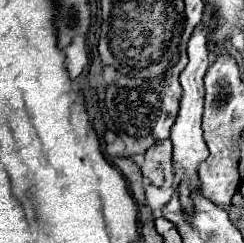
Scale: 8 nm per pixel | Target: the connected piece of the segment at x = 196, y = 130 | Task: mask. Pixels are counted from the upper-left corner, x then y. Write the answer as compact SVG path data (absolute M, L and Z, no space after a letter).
M200 25L194 29L190 41L188 41L188 65L186 69L180 73L180 83L182 83L182 99L180 99L180 111L176 117L176 123L172 127L172 135L170 141L174 145L174 155L172 155L172 163L174 163L174 185L180 197L180 205L182 211L188 213L188 217L194 213L194 203L192 203L192 189L198 187L198 167L200 161L204 161L208 157L208 149L206 143L202 139L202 129L200 129L200 117L202 117L202 109L204 109L204 83L202 77L206 75L206 69L210 65L210 53L206 47L206 37L208 31Z

